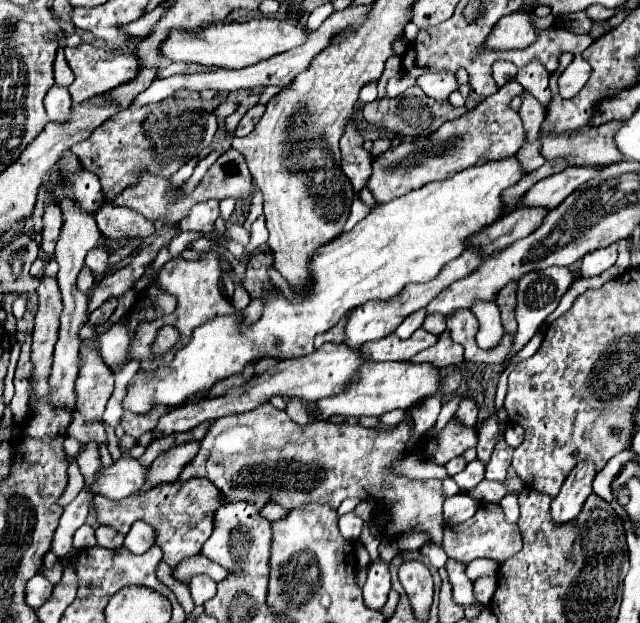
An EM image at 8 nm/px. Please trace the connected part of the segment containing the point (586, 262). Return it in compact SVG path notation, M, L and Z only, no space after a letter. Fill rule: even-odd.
M611 244L603 250L595 250L589 252L583 260L581 260L581 276L589 278L589 276L597 276L601 272L605 272L607 268L611 268L617 260L617 244Z

